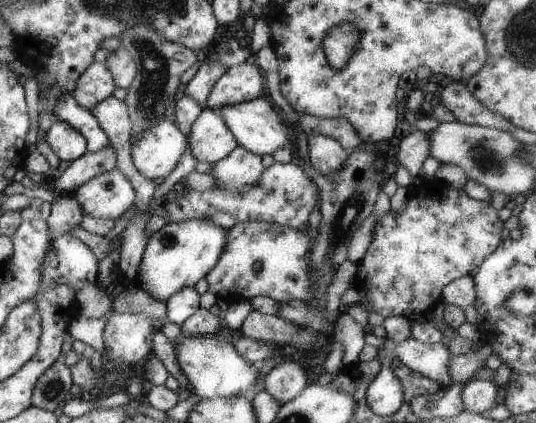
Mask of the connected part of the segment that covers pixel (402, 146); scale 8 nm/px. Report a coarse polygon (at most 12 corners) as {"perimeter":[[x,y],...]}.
{"perimeter":[[412,130],[401,140],[397,162],[414,177],[424,172],[430,138]]}

